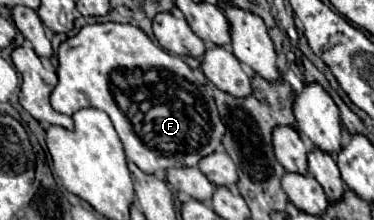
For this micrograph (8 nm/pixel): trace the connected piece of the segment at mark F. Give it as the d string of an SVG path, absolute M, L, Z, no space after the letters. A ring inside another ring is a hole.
M101 22L101 24L87 24L87 26L83 26L77 36L65 40L65 42L59 46L59 68L57 68L57 76L59 76L59 84L57 84L55 90L51 92L51 106L53 106L53 110L57 110L57 112L61 112L61 114L67 114L67 116L73 116L73 114L75 114L77 110L81 110L81 108L99 108L99 110L103 110L103 112L111 118L111 122L113 122L113 126L115 126L115 130L117 130L117 134L119 134L119 138L121 138L121 142L123 142L123 146L125 146L127 160L133 162L133 164L137 164L137 168L141 168L145 174L163 174L163 172L169 170L169 168L183 168L183 166L189 166L189 168L191 168L191 166L197 166L201 158L205 158L205 156L209 156L209 154L221 150L221 138L223 138L223 134L225 134L225 126L223 126L223 122L221 122L219 110L217 110L217 106L215 106L215 100L207 94L205 86L197 80L195 72L183 62L183 58L171 56L171 54L165 52L161 46L155 46L155 44L147 38L147 34L145 34L141 28L133 26L133 24Z

